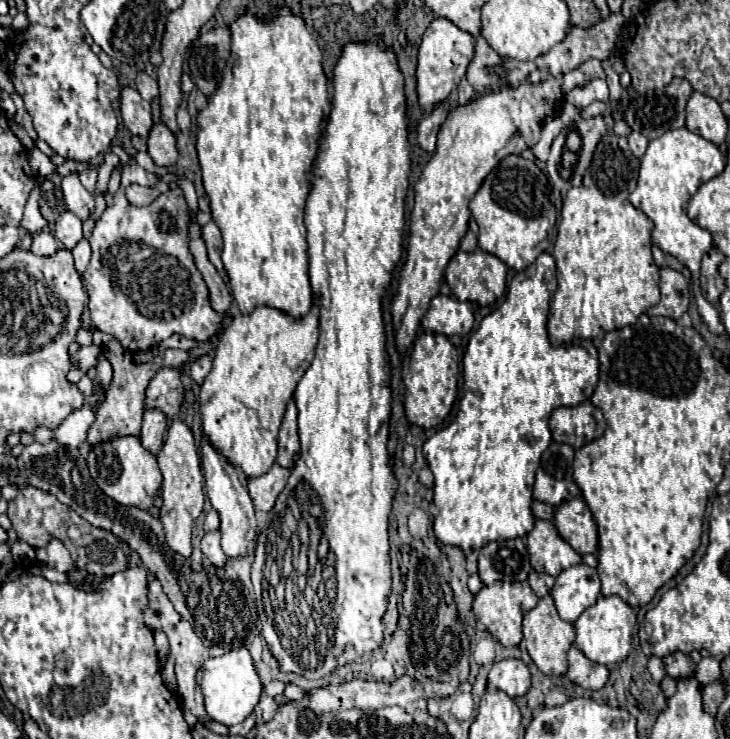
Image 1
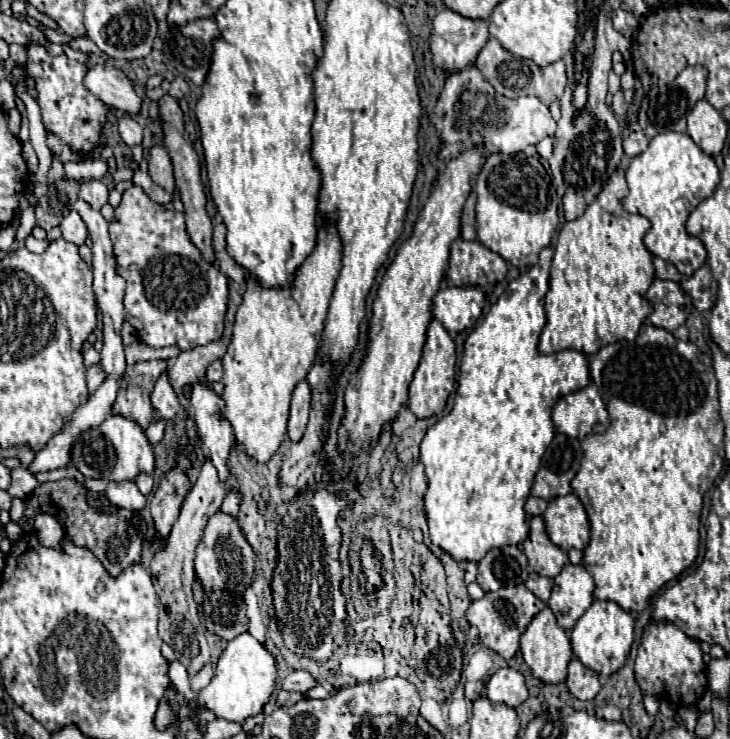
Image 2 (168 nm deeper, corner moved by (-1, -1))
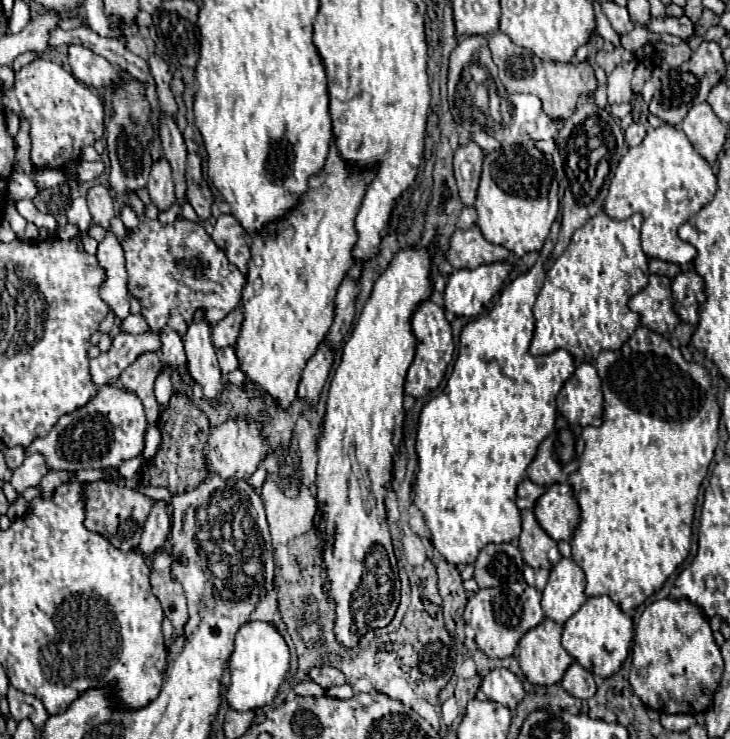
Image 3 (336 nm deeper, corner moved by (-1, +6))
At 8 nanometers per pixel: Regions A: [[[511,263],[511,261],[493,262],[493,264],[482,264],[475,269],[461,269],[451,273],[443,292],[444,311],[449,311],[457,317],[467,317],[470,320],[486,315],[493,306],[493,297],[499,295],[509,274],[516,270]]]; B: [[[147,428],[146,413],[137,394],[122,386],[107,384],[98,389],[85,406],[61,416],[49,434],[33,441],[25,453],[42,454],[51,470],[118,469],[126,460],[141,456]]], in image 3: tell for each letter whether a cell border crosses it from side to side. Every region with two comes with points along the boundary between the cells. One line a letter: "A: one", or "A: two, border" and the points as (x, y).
A: one
B: one

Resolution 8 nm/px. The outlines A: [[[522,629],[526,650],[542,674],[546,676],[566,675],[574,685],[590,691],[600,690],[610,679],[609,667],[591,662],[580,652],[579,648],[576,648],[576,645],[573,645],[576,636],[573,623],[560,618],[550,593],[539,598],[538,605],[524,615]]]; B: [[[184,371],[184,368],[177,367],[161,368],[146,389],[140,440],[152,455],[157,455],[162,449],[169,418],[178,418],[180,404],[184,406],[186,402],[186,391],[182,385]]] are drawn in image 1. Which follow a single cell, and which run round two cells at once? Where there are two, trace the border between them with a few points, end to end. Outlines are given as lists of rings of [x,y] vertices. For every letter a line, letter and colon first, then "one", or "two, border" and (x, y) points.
A: two, border (572, 644), (566, 655), (567, 669), (565, 674)
B: two, border (145, 409), (158, 407), (169, 417)

